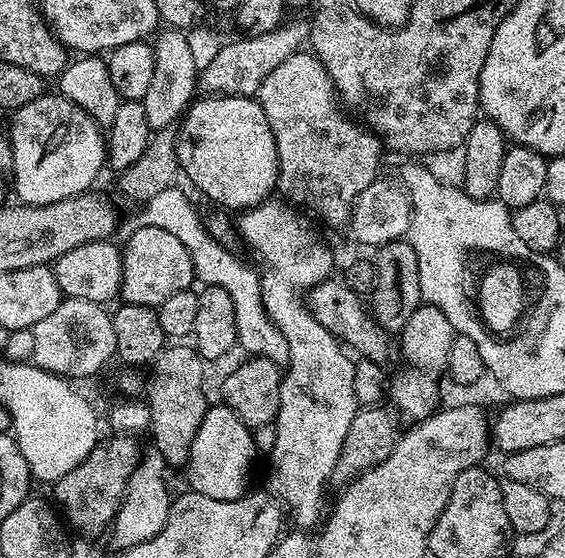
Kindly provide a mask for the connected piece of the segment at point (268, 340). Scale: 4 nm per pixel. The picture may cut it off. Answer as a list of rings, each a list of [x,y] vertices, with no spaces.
[[[171,187],[160,191],[160,195],[152,195],[152,199],[148,199],[141,206],[142,214],[136,219],[138,225],[147,225],[148,227],[160,227],[160,231],[169,231],[172,235],[176,235],[176,239],[180,239],[180,243],[184,243],[184,247],[188,247],[188,255],[192,255],[192,263],[194,264],[195,278],[203,286],[215,285],[216,287],[224,287],[224,291],[228,291],[228,295],[232,295],[232,307],[236,307],[236,327],[238,328],[237,348],[243,349],[243,354],[252,357],[263,357],[264,359],[272,359],[280,367],[285,366],[288,362],[288,339],[284,339],[284,335],[274,326],[272,319],[268,315],[268,311],[264,307],[264,299],[262,298],[262,279],[257,268],[254,269],[250,265],[245,265],[240,258],[233,252],[233,248],[224,246],[211,235],[203,214],[198,214],[196,206],[190,202],[190,197],[184,190],[179,187]]]

